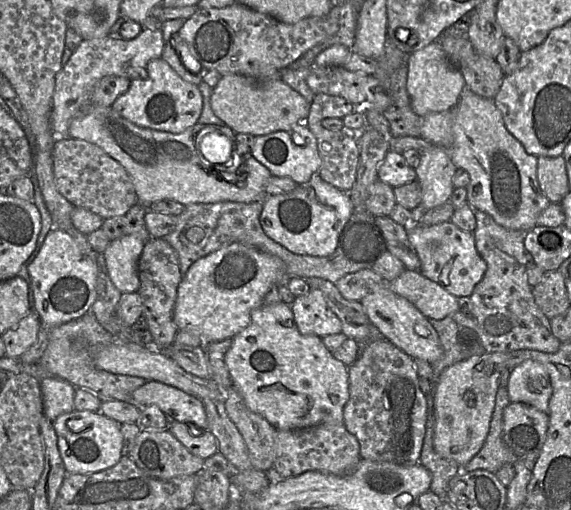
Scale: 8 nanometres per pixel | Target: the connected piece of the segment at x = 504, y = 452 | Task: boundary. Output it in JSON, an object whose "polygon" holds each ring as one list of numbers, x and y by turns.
{"polygon":[[507,383,500,384,486,440,480,451,461,469,461,472,482,469,496,473,503,465,513,465,517,461,518,457,502,438,503,411,509,403]]}

